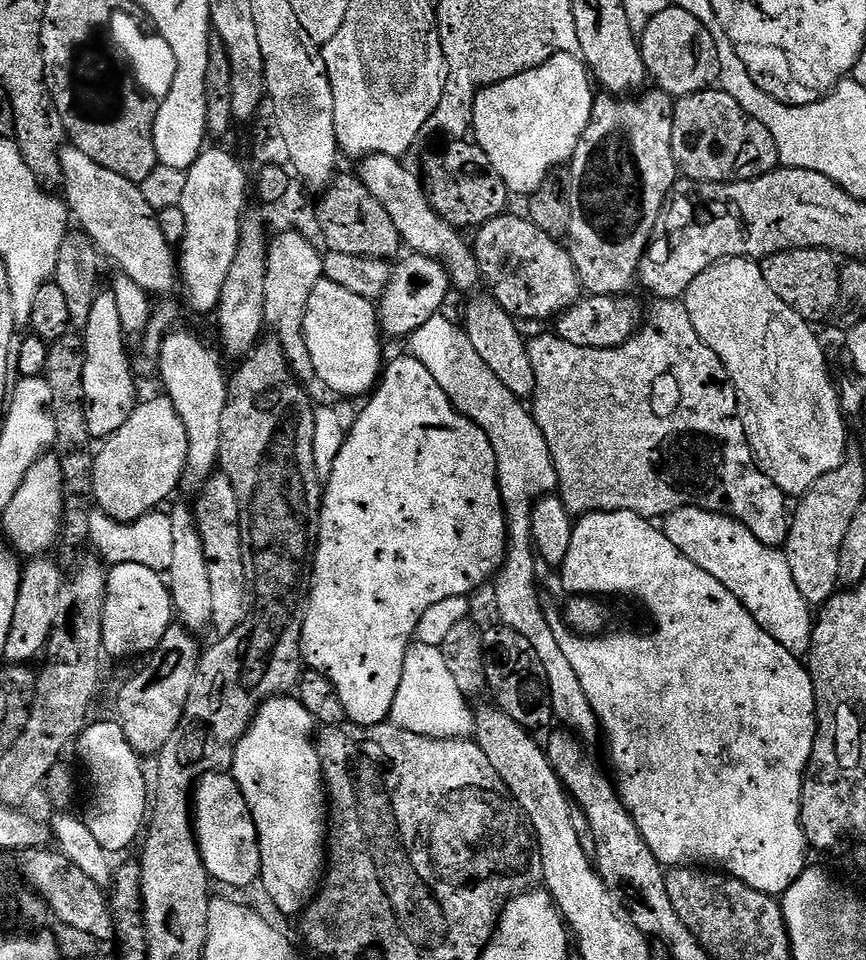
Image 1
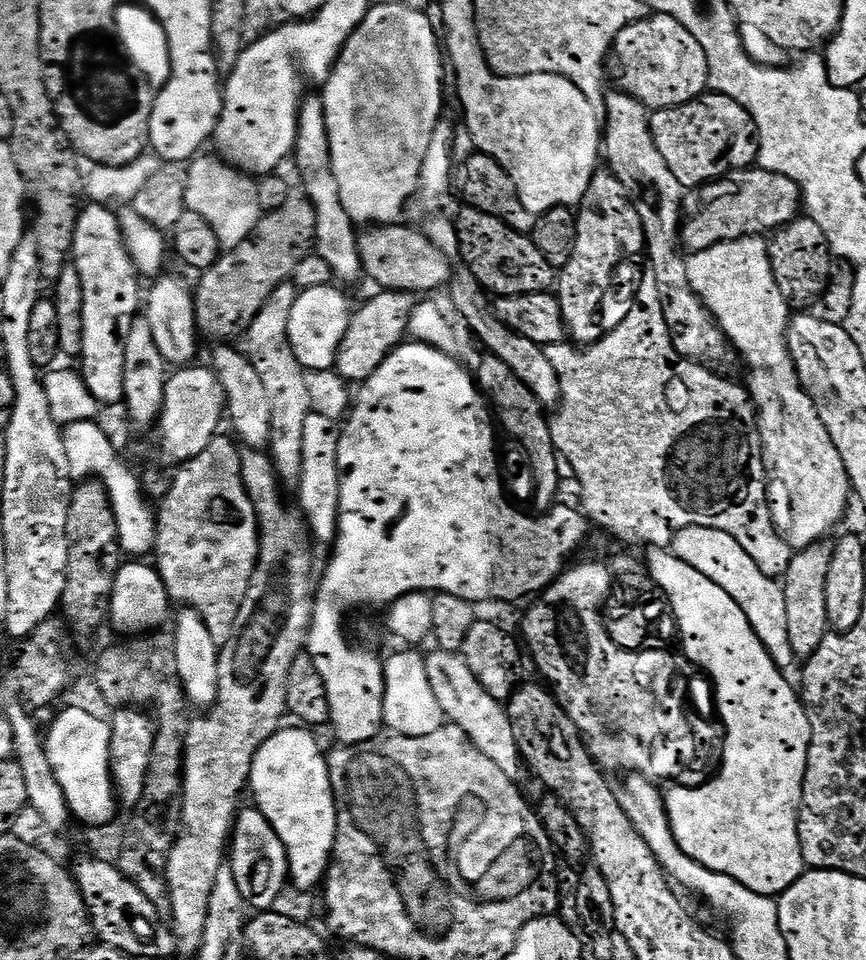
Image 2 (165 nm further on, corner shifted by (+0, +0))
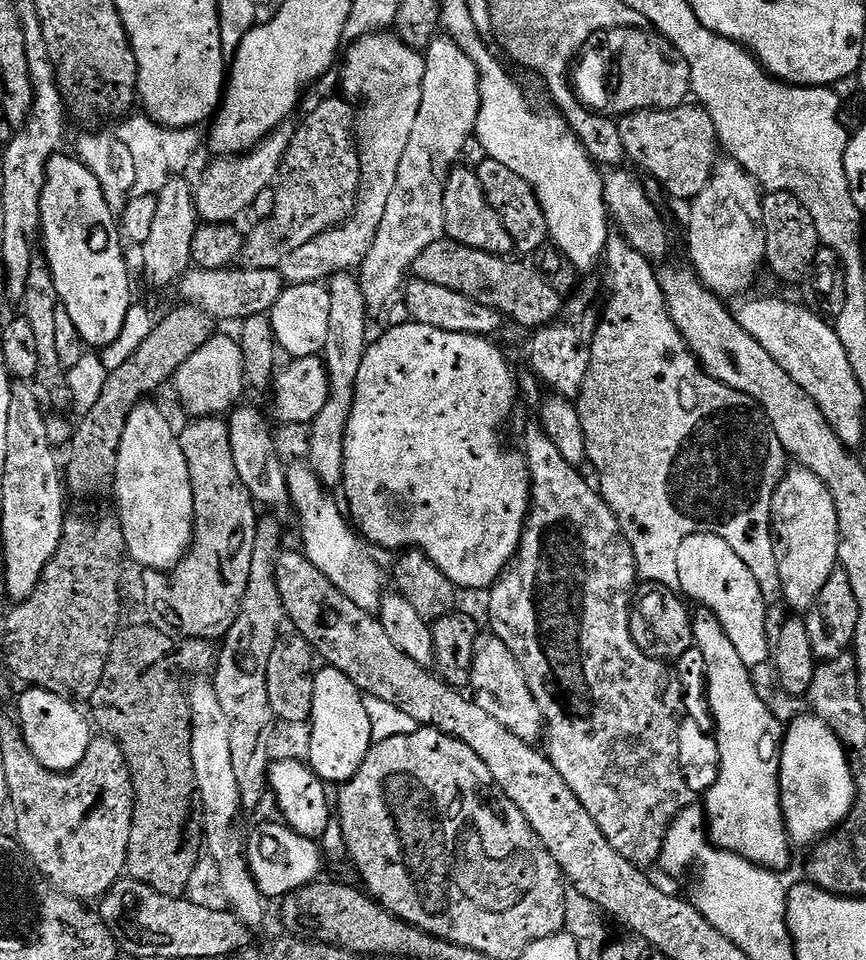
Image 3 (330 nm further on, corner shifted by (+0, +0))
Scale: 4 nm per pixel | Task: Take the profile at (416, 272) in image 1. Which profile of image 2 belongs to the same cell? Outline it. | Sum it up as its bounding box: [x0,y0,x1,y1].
[334,290,418,382]

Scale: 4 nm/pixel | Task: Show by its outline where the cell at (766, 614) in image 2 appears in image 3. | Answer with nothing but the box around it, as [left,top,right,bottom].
[676,532,774,670]

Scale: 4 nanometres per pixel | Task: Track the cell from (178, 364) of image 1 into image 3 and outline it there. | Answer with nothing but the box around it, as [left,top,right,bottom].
[142,178,198,288]

